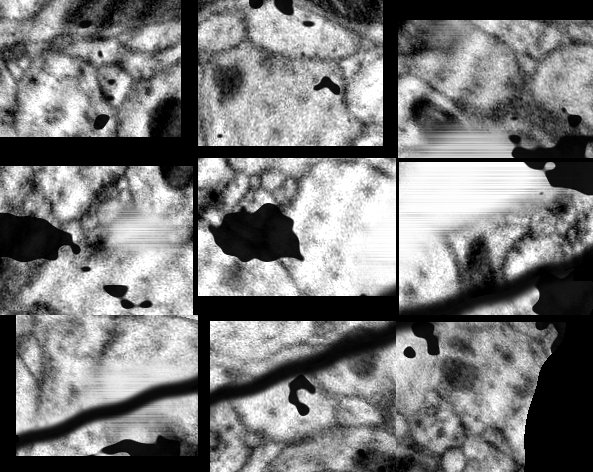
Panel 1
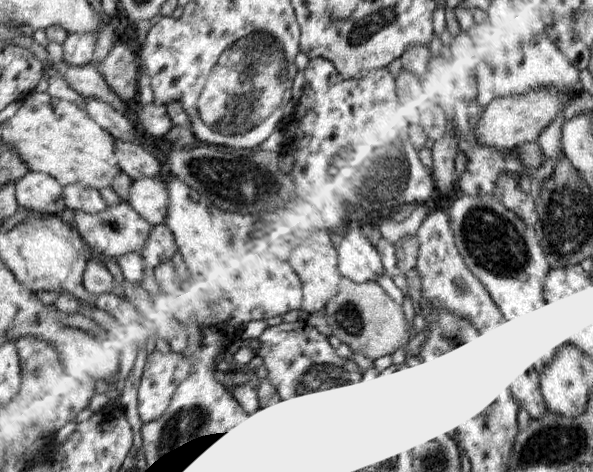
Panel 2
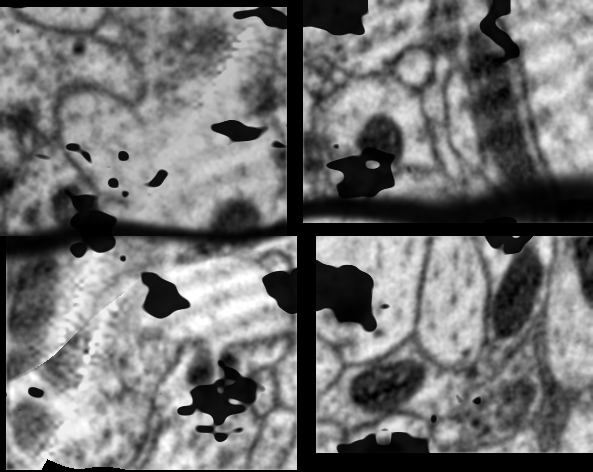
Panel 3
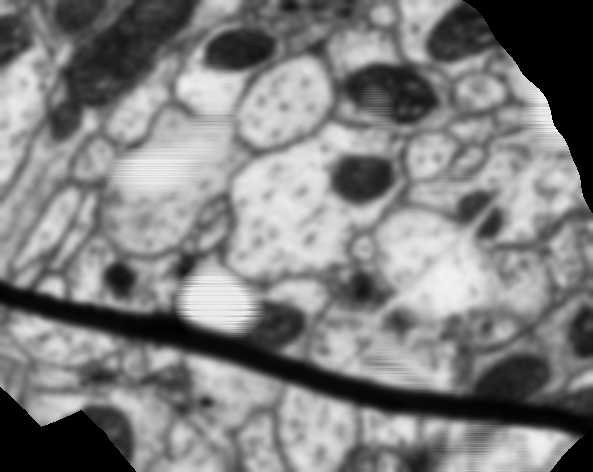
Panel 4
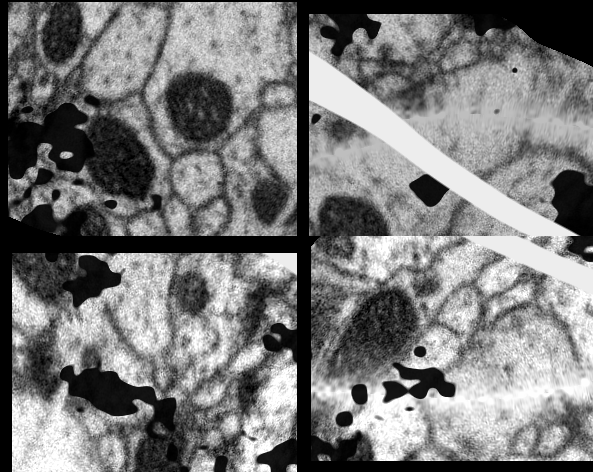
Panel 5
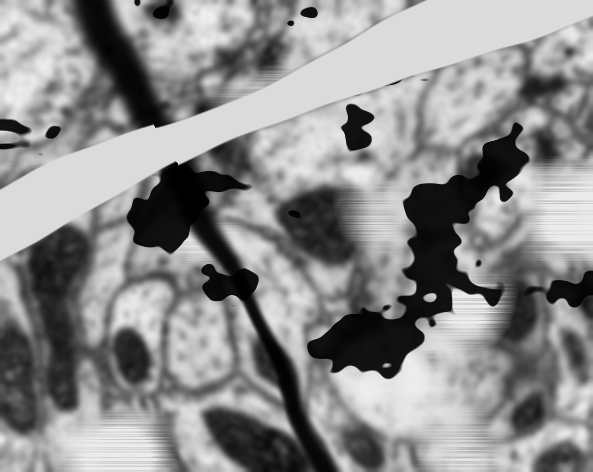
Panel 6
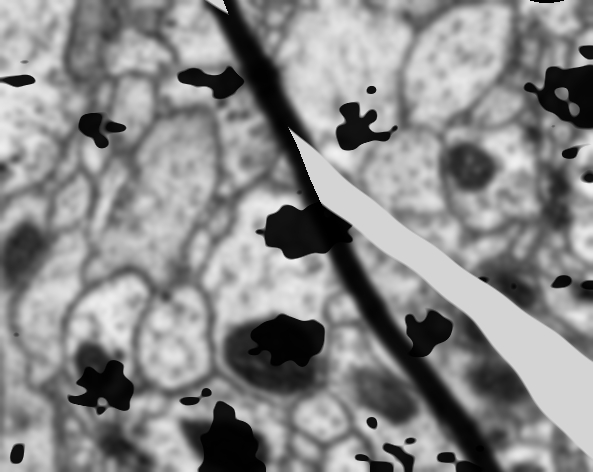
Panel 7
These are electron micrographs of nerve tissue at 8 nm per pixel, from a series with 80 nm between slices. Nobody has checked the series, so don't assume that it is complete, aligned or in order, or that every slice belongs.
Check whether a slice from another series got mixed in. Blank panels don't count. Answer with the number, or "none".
2

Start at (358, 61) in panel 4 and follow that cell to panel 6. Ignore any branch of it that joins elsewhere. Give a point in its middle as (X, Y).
(229, 436)

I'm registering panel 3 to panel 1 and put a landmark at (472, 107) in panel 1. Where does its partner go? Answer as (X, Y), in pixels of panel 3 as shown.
(540, 332)

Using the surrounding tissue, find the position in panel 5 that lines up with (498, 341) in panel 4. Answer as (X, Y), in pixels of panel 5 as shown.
(119, 465)

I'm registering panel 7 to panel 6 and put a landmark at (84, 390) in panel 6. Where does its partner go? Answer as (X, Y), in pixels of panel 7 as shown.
(37, 413)

